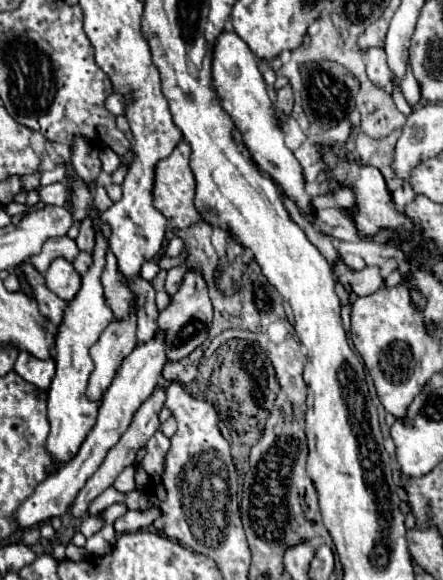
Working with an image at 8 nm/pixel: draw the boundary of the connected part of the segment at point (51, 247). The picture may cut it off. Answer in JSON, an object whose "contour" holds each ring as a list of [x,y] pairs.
{"contour":[[[57,236],[57,238],[49,238],[43,244],[43,252],[31,258],[31,264],[43,274],[45,268],[59,256],[67,258],[69,262],[73,262],[73,258],[79,254],[79,248],[75,246],[75,240],[71,240],[69,236]]]}

